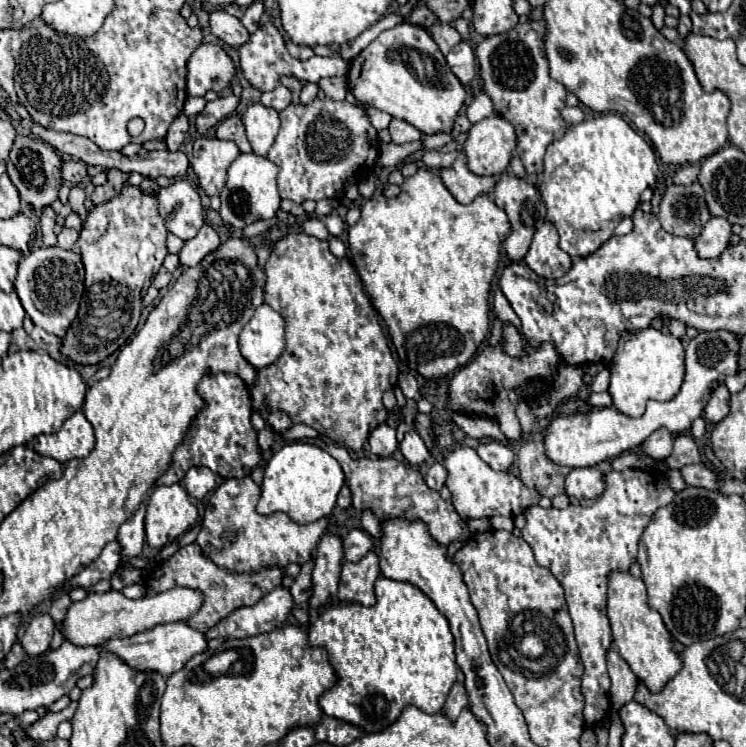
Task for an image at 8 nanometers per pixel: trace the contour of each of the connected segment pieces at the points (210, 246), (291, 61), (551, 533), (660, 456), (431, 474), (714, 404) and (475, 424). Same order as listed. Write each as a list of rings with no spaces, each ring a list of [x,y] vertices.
[[[204,224],[194,238],[186,240],[186,244],[184,244],[182,252],[180,252],[180,264],[184,268],[190,268],[190,266],[198,264],[208,252],[218,248],[218,244],[220,244],[218,234],[212,230],[212,226]]]
[[[272,22],[262,24],[256,32],[250,34],[250,40],[240,46],[240,68],[246,76],[246,80],[262,92],[276,88],[280,84],[282,76],[296,76],[296,78],[302,78],[306,82],[318,82],[320,78],[326,78],[326,76],[346,76],[346,64],[348,62],[342,58],[312,56],[312,60],[306,60],[306,62],[292,58],[286,50],[286,44],[284,44],[280,30]]]
[[[626,468],[622,472],[606,474],[606,490],[604,490],[602,498],[590,508],[568,506],[566,510],[558,510],[558,508],[530,506],[524,512],[526,526],[522,528],[522,538],[534,548],[536,562],[540,566],[544,566],[546,570],[550,570],[558,578],[558,582],[564,588],[564,594],[566,594],[566,606],[568,606],[570,618],[574,622],[574,638],[578,642],[580,660],[584,666],[584,674],[582,674],[584,722],[590,728],[600,724],[610,712],[610,694],[608,694],[610,692],[610,678],[608,678],[608,670],[606,670],[606,652],[612,646],[612,630],[610,630],[610,622],[606,616],[608,576],[612,572],[630,572],[630,566],[636,560],[638,542],[640,542],[640,536],[642,536],[646,524],[652,520],[654,512],[660,506],[670,504],[674,500],[674,496],[676,496],[676,492],[670,488],[668,478],[662,472],[654,470],[654,474],[652,474],[650,470]]]
[[[660,428],[656,432],[652,432],[646,442],[642,444],[642,450],[646,456],[656,458],[656,460],[664,460],[670,456],[672,452],[672,442],[674,442],[674,434],[666,428]]]
[[[436,462],[436,464],[430,466],[430,470],[428,470],[428,474],[426,474],[426,484],[428,484],[432,490],[440,490],[440,488],[444,486],[444,482],[446,482],[446,476],[448,476],[446,468]]]
[[[720,382],[720,384],[712,390],[712,394],[710,394],[710,398],[708,398],[708,404],[706,404],[706,408],[704,408],[704,418],[716,424],[718,420],[722,420],[722,416],[726,416],[726,408],[728,408],[728,406],[730,406],[730,392],[728,392],[728,388]]]
[[[452,413],[451,420],[472,438],[490,437],[499,441],[507,441],[498,424],[489,418],[473,419],[466,415]]]

